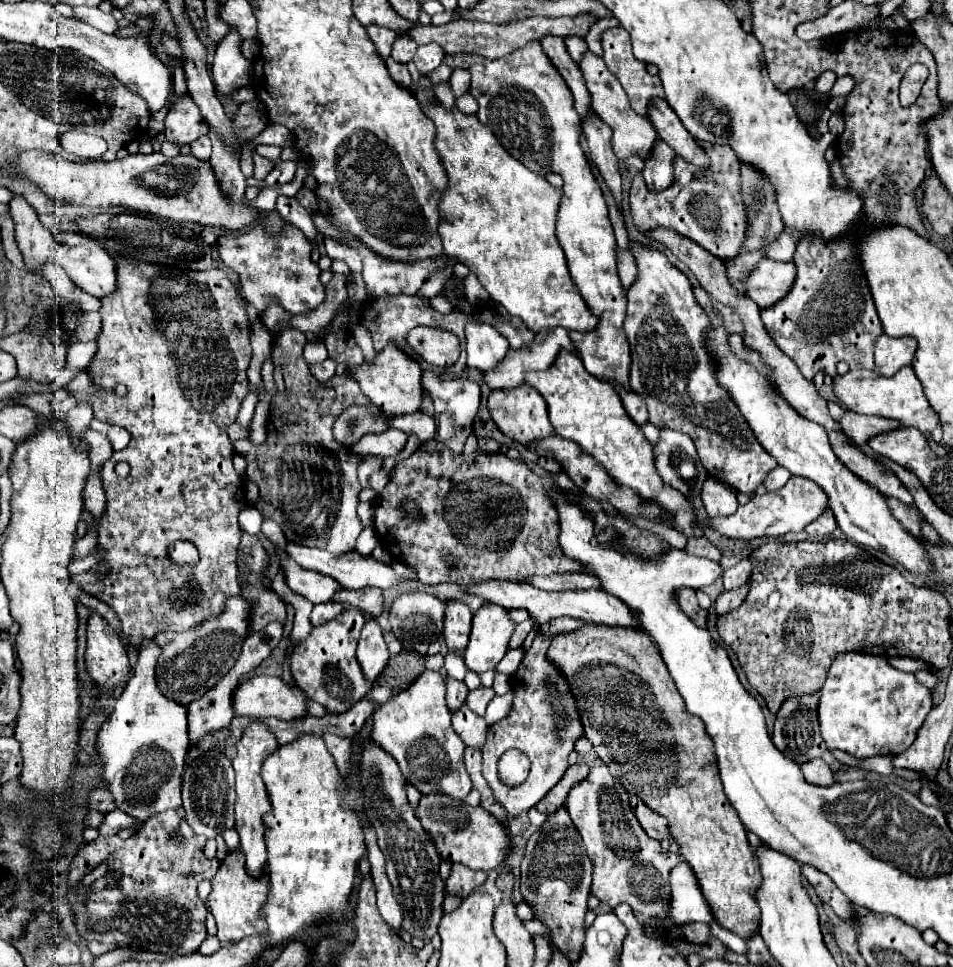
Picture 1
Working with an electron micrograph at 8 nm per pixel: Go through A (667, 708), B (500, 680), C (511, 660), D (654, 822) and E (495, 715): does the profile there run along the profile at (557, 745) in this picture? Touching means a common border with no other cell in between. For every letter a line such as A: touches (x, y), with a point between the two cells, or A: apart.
A: touches (568, 684)
B: touches (510, 684)
C: touches (519, 664)
D: apart
E: touches (508, 711)

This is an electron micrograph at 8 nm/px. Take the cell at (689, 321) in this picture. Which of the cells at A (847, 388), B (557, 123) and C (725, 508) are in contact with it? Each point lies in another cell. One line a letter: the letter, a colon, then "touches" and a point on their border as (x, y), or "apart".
A: apart
B: touches (626, 340)
C: touches (723, 482)

